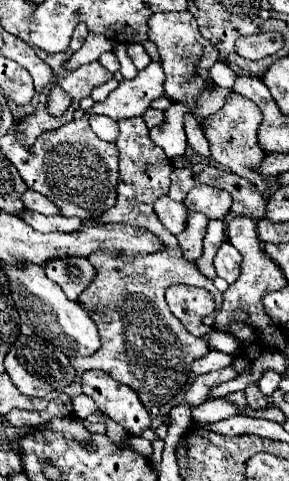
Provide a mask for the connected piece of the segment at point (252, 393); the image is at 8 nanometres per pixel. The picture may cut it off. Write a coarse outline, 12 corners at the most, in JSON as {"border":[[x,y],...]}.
{"border":[[250,384],[244,392],[249,407],[266,408],[268,399]]}

